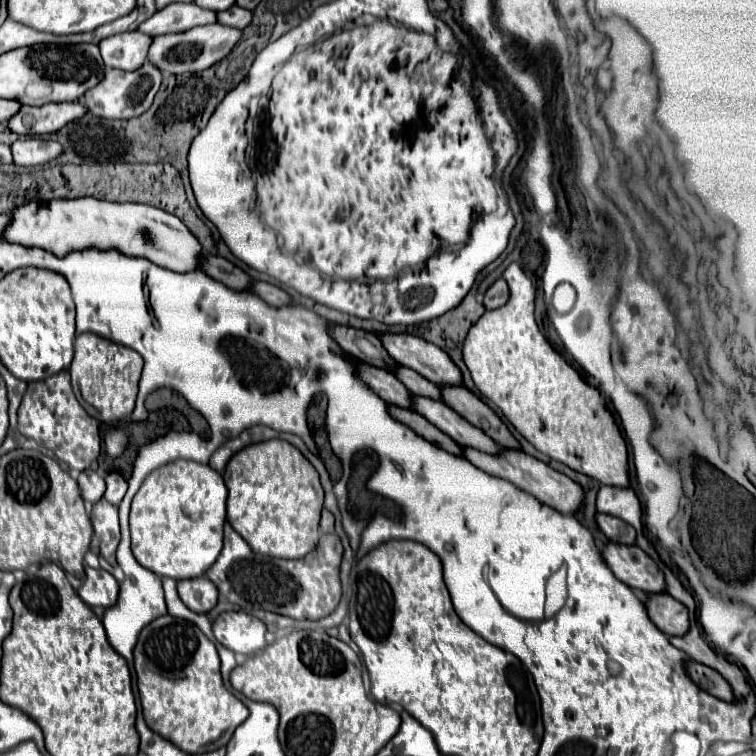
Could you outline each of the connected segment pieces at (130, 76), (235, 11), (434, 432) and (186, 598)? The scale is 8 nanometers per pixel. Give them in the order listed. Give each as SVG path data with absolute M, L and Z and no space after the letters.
M144 63L140 69L136 71L120 71L120 69L106 69L104 79L94 87L88 89L84 95L84 105L88 113L94 113L94 117L102 117L102 119L132 119L132 117L140 117L142 113L146 113L154 101L154 95L160 87L162 81L162 73L154 67Z
M232 5L230 9L216 13L216 21L222 25L228 25L228 27L234 27L234 29L238 29L238 27L244 29L250 23L250 11Z
M388 405L388 413L404 423L406 427L410 427L412 431L416 431L420 437L424 437L426 441L432 441L434 445L442 447L444 451L450 451L454 455L462 455L462 447L458 447L456 441L452 441L448 435L444 435L440 429L436 429L430 421L426 421L422 415L410 411L410 409L394 409L394 405Z
M206 577L178 581L178 595L182 603L196 613L208 613L218 601L218 589L214 589L214 583Z

